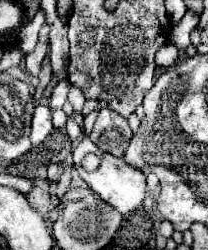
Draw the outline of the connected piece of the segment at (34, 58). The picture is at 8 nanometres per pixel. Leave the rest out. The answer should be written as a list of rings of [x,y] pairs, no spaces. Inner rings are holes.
[[[44,24],[42,30],[40,30],[40,38],[38,38],[36,48],[30,54],[26,54],[26,58],[24,58],[26,70],[28,70],[30,76],[38,76],[38,72],[40,72],[40,64],[46,56],[46,50],[48,50],[48,32],[50,32],[48,24]]]

